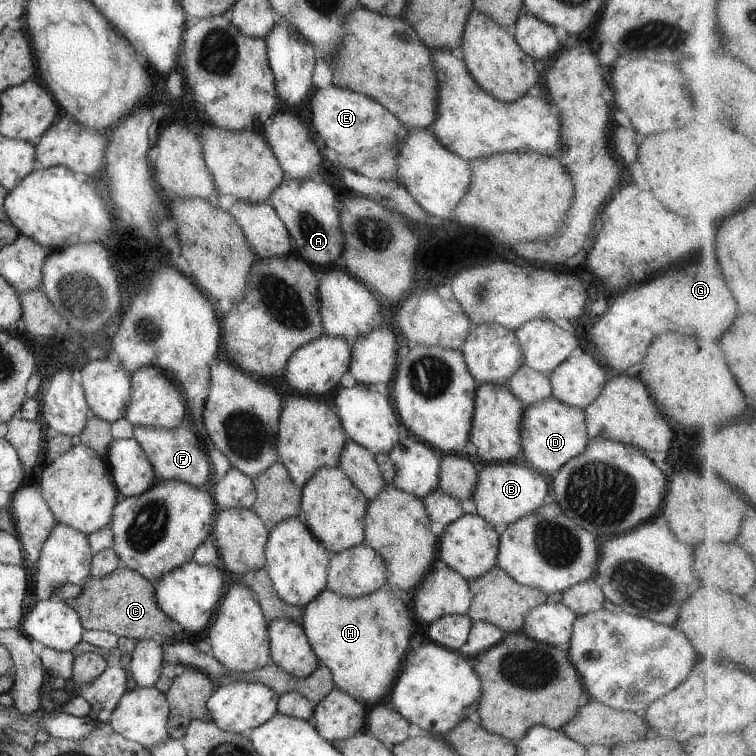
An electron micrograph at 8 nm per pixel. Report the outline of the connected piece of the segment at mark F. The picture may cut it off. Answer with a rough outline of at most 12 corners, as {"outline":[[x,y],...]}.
{"outline":[[134,427],[159,481],[205,489],[211,466],[198,436]]}

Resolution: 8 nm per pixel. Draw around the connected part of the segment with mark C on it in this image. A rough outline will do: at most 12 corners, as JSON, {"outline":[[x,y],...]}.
{"outline":[[124,566],[66,602],[88,631],[170,641],[155,586]]}

